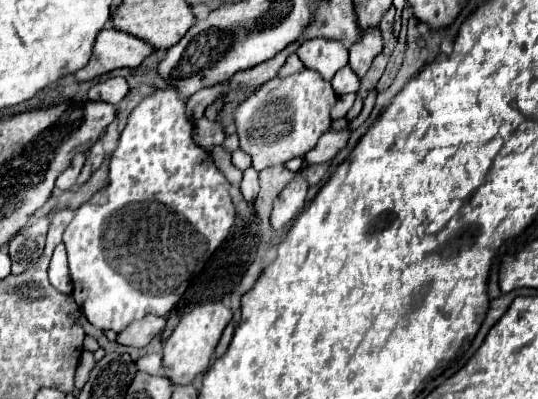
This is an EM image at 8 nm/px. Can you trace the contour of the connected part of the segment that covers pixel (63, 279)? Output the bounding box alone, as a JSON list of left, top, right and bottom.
[49,245,71,293]

